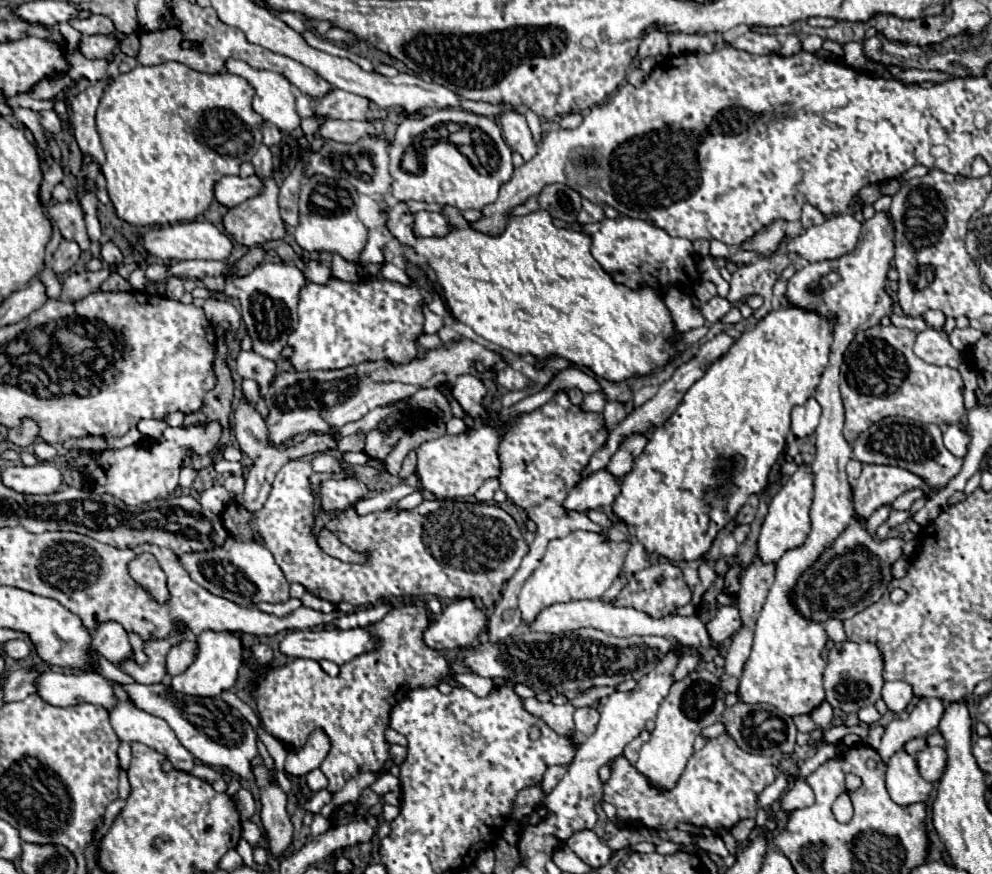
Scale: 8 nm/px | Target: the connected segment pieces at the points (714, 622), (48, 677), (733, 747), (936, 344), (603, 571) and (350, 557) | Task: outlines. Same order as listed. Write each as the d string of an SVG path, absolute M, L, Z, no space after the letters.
M720 606L716 610L716 616L706 624L706 628L716 642L728 642L738 632L738 628L742 628L738 608L736 606Z
M46 670L36 680L36 686L38 696L52 706L74 706L90 702L112 710L114 704L118 704L118 698L114 696L114 682L98 672L58 674Z
M720 734L712 740L708 740L708 744L702 750L694 752L690 756L678 784L672 790L654 788L654 784L650 784L650 780L646 780L646 776L642 776L624 756L614 758L610 762L610 770L612 770L612 776L604 784L604 800L612 802L616 806L616 816L620 822L632 824L632 826L646 826L652 830L678 828L688 834L708 834L706 830L710 830L716 836L724 836L744 818L754 818L758 812L758 794L768 784L772 784L780 772L770 756L756 756L756 754L750 754L750 752L738 748L738 744L734 744L734 740L730 740L730 734Z
M928 328L918 334L914 344L914 354L924 362L936 364L936 366L958 368L962 364L960 352L950 344L948 334L934 328Z
M576 530L566 538L556 538L548 544L542 564L530 574L518 594L518 606L522 608L522 620L532 622L540 610L556 602L572 600L598 600L610 588L614 578L620 574L626 552L630 548L628 540L614 542L608 532L586 532Z
M322 530L322 532L320 532L318 542L320 542L320 546L322 546L322 550L324 550L326 554L330 554L330 556L338 558L343 562L362 564L362 562L365 562L367 559L365 555L350 550L350 548L338 540L336 534L332 534L332 532L328 532L328 530Z

